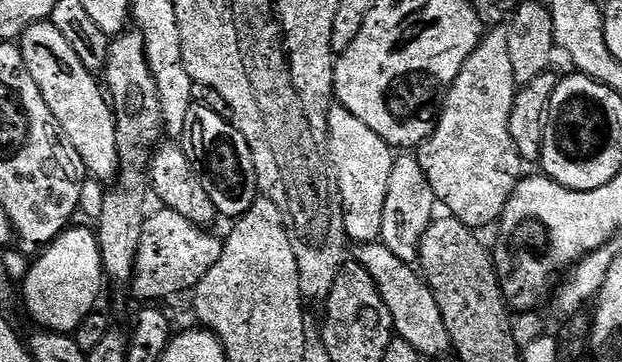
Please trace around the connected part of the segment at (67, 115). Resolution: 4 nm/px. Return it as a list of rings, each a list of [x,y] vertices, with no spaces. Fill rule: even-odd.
[[[50,20],[27,26],[17,39],[17,45],[25,60],[25,68],[29,68],[29,76],[33,76],[33,84],[41,88],[41,96],[45,96],[45,104],[49,104],[49,112],[53,112],[67,145],[73,147],[77,156],[81,156],[83,170],[94,181],[114,183],[119,177],[120,160],[117,128],[115,114],[111,111],[100,79],[98,82],[92,70],[81,64],[69,40],[57,32]]]

